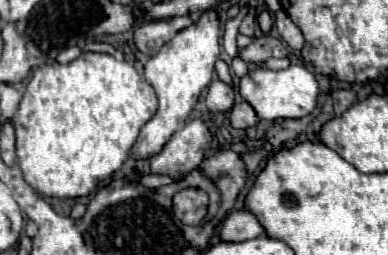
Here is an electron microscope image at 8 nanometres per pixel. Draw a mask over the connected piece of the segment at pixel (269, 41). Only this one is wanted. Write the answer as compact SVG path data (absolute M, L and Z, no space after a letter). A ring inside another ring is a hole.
M259 36L255 38L247 52L239 52L239 58L243 58L245 62L255 62L255 64L261 64L265 62L267 58L275 56L275 58L285 58L289 54L287 46L283 44L281 38L275 38L275 36Z

